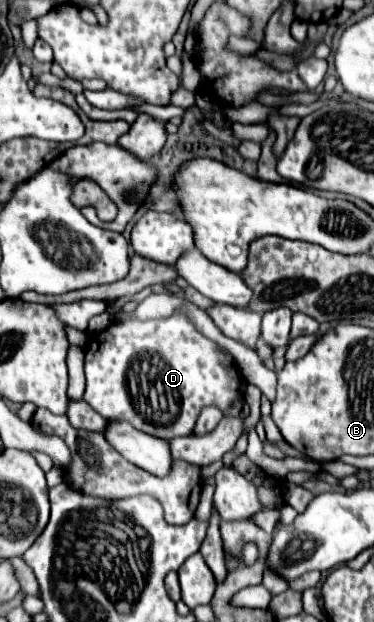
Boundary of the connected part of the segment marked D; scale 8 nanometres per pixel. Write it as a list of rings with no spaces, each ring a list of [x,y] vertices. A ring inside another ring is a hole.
[[[182,312],[158,320],[116,320],[106,330],[92,334],[84,352],[84,400],[106,420],[126,420],[162,440],[190,436],[202,408],[218,406],[224,412],[246,392],[240,372],[224,366],[228,354],[198,332]]]

